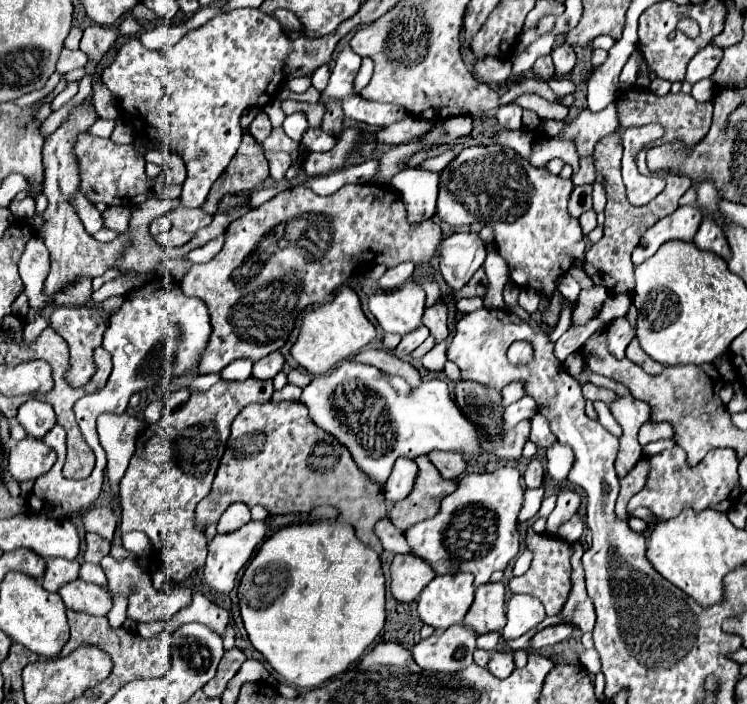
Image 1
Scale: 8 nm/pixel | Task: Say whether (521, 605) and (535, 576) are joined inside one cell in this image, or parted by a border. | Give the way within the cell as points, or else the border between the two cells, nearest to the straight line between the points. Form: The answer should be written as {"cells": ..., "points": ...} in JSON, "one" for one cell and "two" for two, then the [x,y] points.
{"cells":"two","points":[[509,594],[526,594],[535,596],[535,598],[538,598],[543,603],[543,606],[546,610],[546,616]]}

